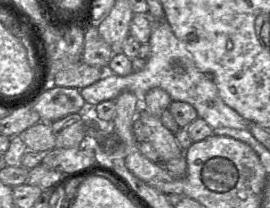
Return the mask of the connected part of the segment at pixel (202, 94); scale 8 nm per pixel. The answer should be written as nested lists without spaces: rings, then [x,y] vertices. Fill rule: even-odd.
[[[166,20],[153,21],[153,30],[148,42],[151,56],[144,69],[127,76],[109,74],[105,78],[80,89],[85,102],[98,105],[107,100],[115,100],[124,91],[133,93],[138,100],[138,118],[141,104],[144,104],[146,93],[152,88],[165,90],[173,101],[182,101],[191,104],[197,111],[198,117],[205,120],[213,129],[228,127],[240,130],[249,130],[250,124],[235,110],[226,105],[219,96],[217,87],[212,78],[200,71],[193,56],[174,34]]]

